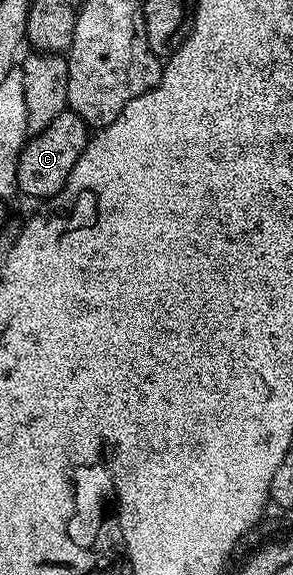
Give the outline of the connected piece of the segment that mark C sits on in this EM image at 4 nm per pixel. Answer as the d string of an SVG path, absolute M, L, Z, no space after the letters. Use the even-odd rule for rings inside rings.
M66 108L61 111L47 128L39 133L32 133L23 143L23 151L19 154L17 164L17 187L24 190L31 198L46 200L69 180L69 172L73 172L73 164L81 156L81 152L87 147L89 127L81 120L81 116L74 114Z

